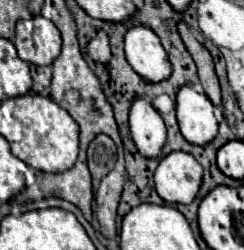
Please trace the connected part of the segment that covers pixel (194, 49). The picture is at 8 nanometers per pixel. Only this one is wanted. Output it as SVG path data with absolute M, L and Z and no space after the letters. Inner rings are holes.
M179 22L179 36L187 48L187 52L191 54L191 58L195 60L197 64L197 74L199 74L199 80L201 80L201 86L205 90L205 96L213 102L213 106L221 106L221 92L219 92L219 80L215 76L215 68L213 68L213 60L211 60L211 54L207 52L207 48L203 44L199 44L185 22Z

